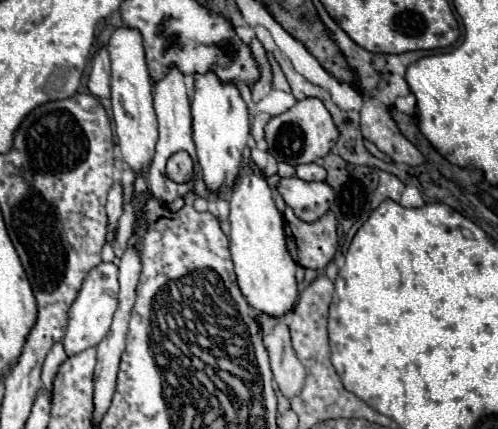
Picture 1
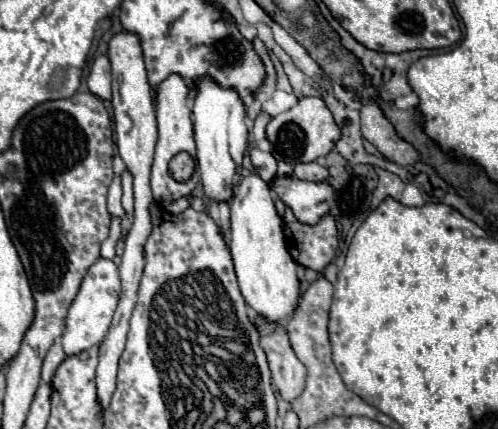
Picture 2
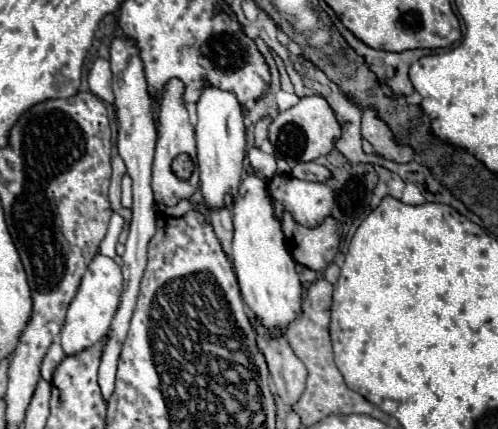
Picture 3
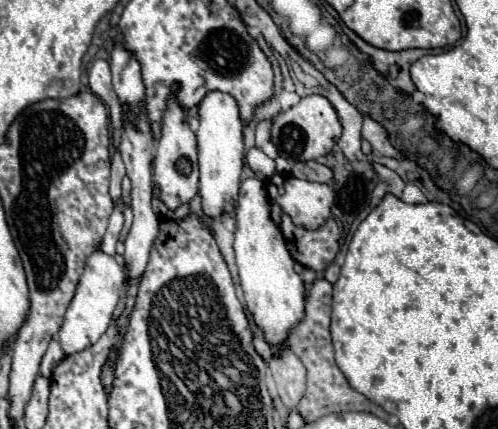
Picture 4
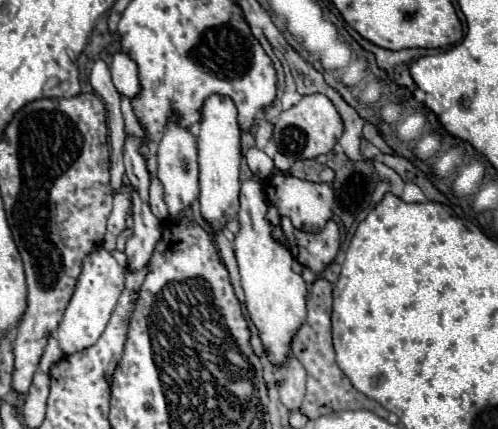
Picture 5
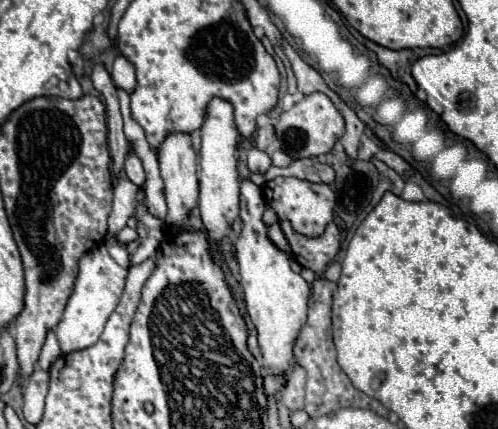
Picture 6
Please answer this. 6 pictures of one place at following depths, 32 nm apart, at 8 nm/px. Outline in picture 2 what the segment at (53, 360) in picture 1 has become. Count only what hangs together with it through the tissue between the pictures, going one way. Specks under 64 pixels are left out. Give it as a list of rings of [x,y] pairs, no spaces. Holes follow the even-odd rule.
[[[54,342],[52,348],[48,350],[46,358],[44,358],[44,364],[42,364],[42,380],[44,380],[46,384],[52,382],[52,376],[54,376],[56,368],[60,366],[60,362],[62,362],[64,358],[66,358],[66,354],[64,354],[64,350],[62,350],[62,344],[60,344],[60,342]]]

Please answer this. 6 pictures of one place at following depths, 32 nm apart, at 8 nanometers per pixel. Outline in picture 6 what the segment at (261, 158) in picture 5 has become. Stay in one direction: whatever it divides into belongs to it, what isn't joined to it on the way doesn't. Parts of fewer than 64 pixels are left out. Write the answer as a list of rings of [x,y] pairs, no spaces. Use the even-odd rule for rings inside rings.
[[[250,148],[248,168],[250,168],[250,172],[266,172],[270,168],[270,156],[258,148]]]

